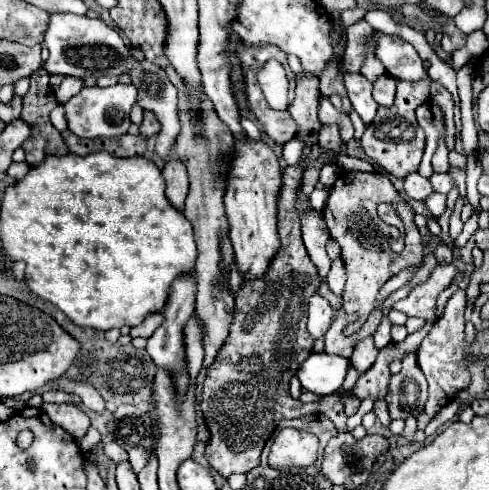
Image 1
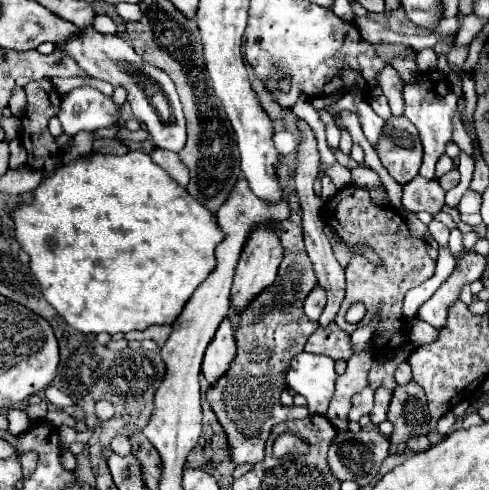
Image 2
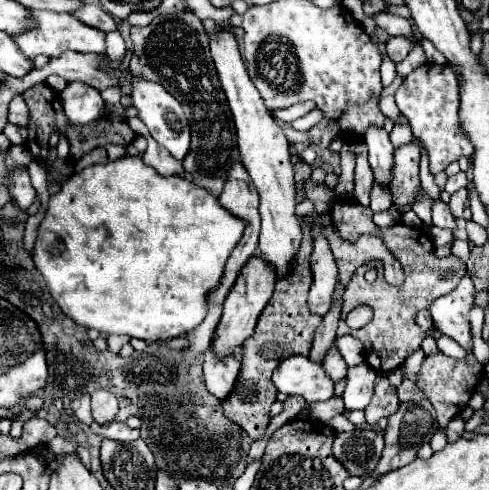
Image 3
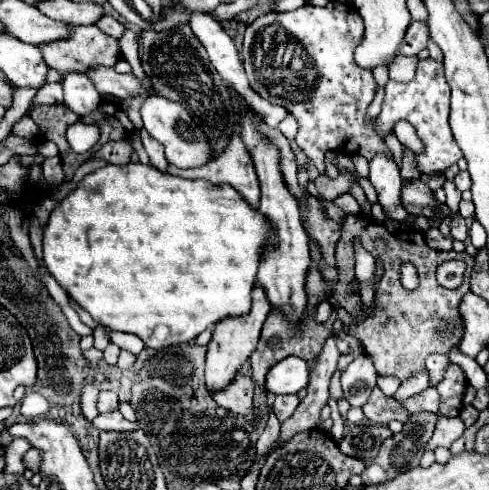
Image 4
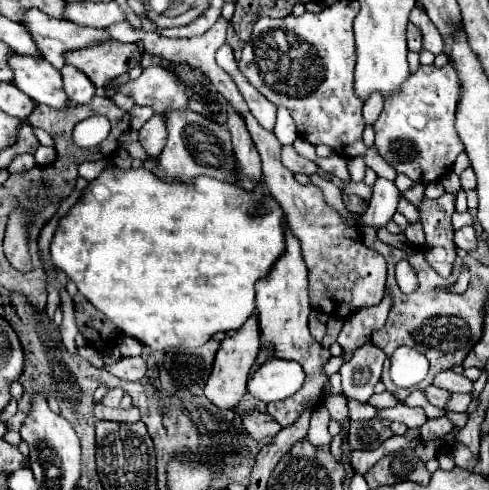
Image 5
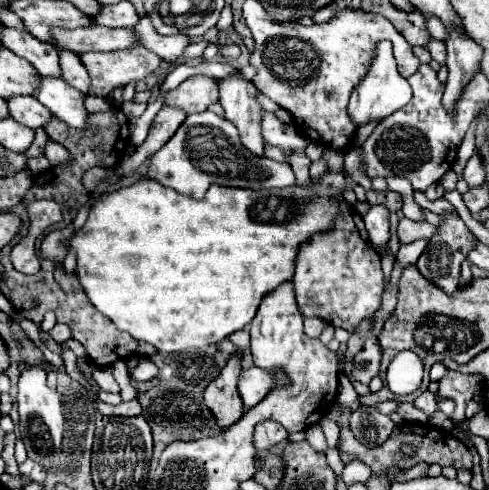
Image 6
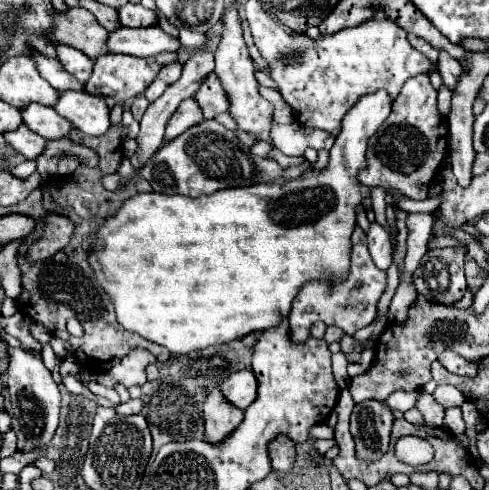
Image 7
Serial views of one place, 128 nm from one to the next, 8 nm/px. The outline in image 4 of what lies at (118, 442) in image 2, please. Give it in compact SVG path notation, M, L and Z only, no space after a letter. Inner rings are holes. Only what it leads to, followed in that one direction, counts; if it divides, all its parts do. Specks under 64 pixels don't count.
M118 410L108 412L108 414L98 414L92 420L92 426L102 430L102 432L110 432L110 430L114 430L114 432L132 432L132 430L140 428L138 422L128 422Z

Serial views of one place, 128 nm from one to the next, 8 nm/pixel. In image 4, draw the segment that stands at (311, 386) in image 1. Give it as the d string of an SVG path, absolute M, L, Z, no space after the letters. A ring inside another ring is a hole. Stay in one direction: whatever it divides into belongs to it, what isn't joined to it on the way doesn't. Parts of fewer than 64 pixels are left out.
M288 356L280 360L266 376L266 388L274 394L296 394L308 386L308 364L304 358ZM334 398L328 399L328 406L331 408L331 418L334 423L329 431L330 437L335 441L339 441L343 437L344 421L339 413L337 401Z

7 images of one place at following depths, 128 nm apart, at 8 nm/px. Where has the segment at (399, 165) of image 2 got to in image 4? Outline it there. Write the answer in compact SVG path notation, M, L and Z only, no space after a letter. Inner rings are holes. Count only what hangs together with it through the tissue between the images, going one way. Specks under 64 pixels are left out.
M412 180L402 184L402 204L408 214L422 214L432 218L436 200L432 190L422 180Z

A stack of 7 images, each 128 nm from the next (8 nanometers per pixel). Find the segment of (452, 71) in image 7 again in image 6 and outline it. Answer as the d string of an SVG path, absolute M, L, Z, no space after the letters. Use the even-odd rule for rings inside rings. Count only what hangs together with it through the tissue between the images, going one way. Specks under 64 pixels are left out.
M432 38L432 40L426 44L426 48L428 48L428 52L432 54L432 58L434 58L438 64L444 64L444 60L446 60L446 46L444 46L442 40Z

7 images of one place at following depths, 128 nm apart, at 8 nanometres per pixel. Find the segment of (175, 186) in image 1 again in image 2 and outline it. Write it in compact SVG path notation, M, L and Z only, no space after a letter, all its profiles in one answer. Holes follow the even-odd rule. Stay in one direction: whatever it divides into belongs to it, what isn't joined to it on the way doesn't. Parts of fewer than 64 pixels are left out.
M156 150L152 154L152 160L164 168L180 186L188 186L188 180L190 180L190 174L188 174L188 168L184 168L184 162L178 158L176 152L168 152L168 150Z

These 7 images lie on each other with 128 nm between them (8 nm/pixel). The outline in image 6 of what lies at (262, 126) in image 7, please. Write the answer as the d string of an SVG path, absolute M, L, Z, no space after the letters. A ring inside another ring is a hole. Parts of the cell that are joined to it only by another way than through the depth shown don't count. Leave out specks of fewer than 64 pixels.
M238 76L224 78L220 84L220 104L226 112L226 120L230 120L238 132L240 142L254 154L264 154L264 140L260 134L260 114L262 106L256 102L254 86Z

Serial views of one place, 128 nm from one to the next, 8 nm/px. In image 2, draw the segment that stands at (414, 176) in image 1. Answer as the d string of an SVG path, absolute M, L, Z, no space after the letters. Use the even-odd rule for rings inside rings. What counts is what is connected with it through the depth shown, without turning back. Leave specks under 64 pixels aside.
M416 176L408 184L404 184L402 204L406 210L412 212L426 210L430 214L436 214L444 206L444 190L440 188L438 180L426 180L422 176Z

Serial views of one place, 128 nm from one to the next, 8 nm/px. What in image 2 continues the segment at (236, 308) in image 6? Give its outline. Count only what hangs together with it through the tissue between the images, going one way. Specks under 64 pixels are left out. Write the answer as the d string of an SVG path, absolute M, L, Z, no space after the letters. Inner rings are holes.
M132 150L124 156L116 154L84 154L72 160L70 164L58 166L52 174L48 174L36 190L32 190L32 202L18 202L12 210L12 222L14 222L14 234L20 248L30 256L30 270L34 278L40 282L44 298L56 308L56 312L78 332L84 334L116 334L116 332L130 332L130 330L144 330L152 324L172 324L178 314L182 312L188 298L194 294L194 290L206 280L206 276L214 270L216 258L214 248L224 238L220 228L216 226L216 218L192 198L186 188L178 186L158 164L152 162L152 158L140 150Z

